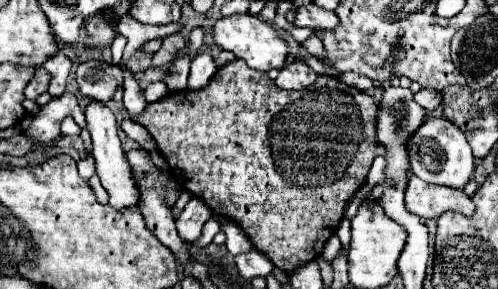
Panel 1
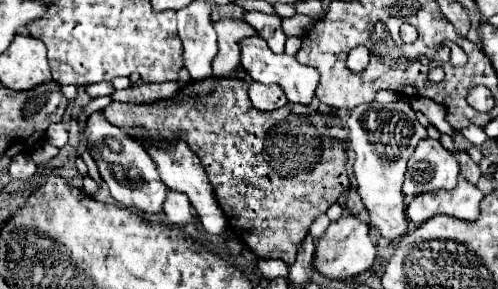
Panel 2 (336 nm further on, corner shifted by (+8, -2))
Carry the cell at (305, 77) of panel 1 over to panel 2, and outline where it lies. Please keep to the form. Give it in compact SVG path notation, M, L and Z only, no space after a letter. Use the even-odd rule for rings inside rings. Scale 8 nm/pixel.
M250 83L250 99L254 109L258 111L276 111L286 103L284 93L280 93L278 85L262 85L262 83Z

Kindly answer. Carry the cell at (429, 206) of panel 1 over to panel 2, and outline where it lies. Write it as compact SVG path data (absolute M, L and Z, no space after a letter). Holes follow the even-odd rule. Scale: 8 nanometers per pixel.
M460 179L452 191L422 193L408 203L408 217L418 227L434 215L450 215L462 221L476 221L480 215L482 191L470 181Z

